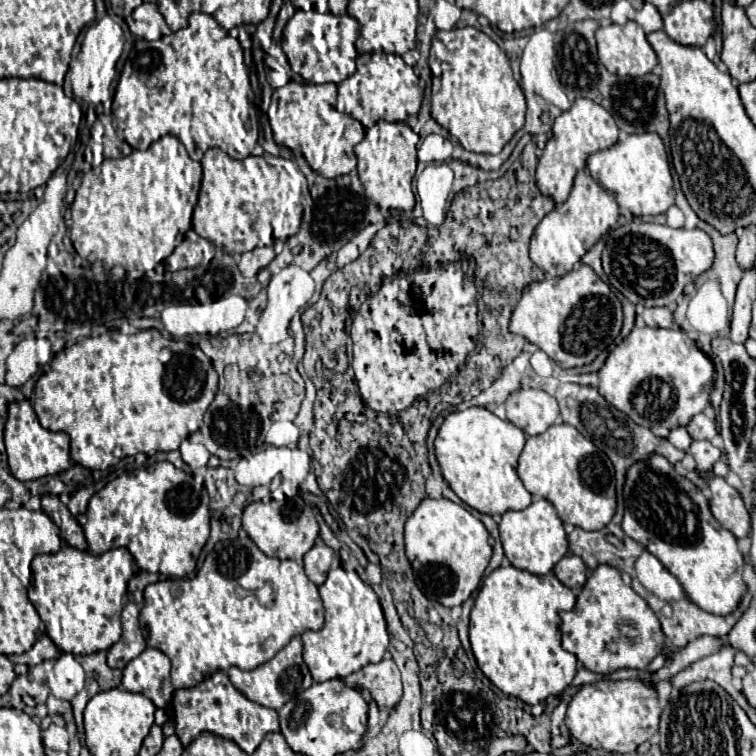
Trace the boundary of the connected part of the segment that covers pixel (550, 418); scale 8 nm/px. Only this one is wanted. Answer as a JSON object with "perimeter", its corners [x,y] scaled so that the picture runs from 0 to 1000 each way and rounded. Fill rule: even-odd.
{"perimeter":[[[685,515],[669,528],[669,552],[696,575],[714,575],[738,557],[738,530],[714,515]]]}

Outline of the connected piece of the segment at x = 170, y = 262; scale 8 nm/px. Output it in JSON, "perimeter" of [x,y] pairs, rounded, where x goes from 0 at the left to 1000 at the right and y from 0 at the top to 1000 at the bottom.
{"perimeter":[[[251,303],[243,319],[230,329],[230,335],[220,343],[220,353],[225,360],[274,352],[283,340],[283,324]]]}

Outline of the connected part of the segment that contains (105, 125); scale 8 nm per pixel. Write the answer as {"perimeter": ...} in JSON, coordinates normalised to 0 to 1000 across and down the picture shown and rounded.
{"perimeter":[[[134,151],[122,167],[111,209],[123,221],[128,221],[140,209],[164,208],[171,205],[175,198],[172,192],[155,181],[148,164],[148,152]]]}

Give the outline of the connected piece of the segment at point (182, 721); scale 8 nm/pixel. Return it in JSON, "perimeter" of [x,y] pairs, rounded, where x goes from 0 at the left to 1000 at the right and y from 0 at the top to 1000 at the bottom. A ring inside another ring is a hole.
{"perimeter":[[[286,888],[267,903],[246,911],[233,911],[233,919],[217,938],[230,962],[233,975],[241,980],[241,988],[249,988],[265,970],[275,967],[288,975],[296,975],[302,980],[310,980],[323,996],[333,999],[336,991],[344,985],[349,972],[368,967],[368,943],[362,938],[352,938],[331,925],[325,925],[302,898],[296,888]]]}

